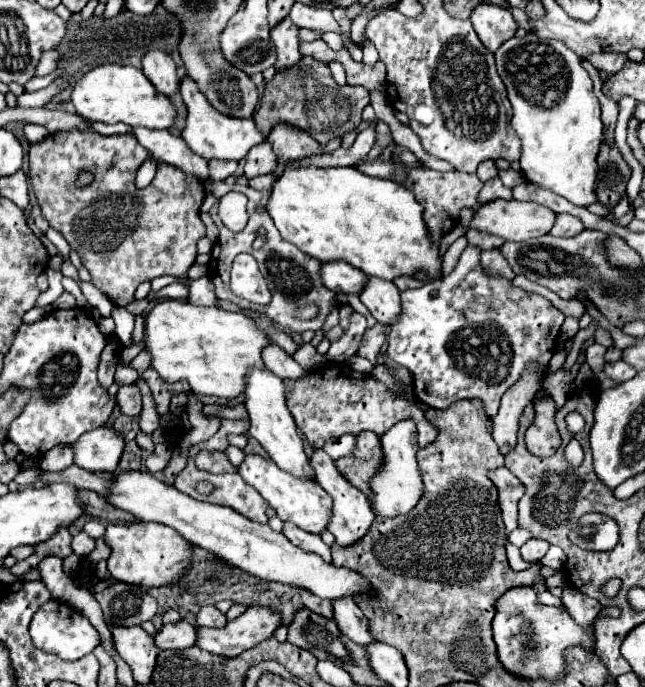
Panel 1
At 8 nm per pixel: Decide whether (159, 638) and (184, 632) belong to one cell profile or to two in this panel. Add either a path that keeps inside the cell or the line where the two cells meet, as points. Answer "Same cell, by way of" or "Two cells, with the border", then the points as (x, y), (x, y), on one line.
Same cell, by way of (171, 633)

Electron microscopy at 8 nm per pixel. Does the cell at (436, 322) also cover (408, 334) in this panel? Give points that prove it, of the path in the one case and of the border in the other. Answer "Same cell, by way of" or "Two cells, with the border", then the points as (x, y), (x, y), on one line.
Same cell, by way of (409, 330)

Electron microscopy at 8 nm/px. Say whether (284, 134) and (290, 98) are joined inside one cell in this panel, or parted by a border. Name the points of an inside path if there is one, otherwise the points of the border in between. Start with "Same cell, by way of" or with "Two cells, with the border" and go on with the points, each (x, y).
Two cells, with the border (267, 139), (270, 131), (276, 125), (285, 123), (306, 131), (308, 135), (311, 135), (323, 146)

